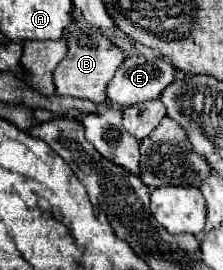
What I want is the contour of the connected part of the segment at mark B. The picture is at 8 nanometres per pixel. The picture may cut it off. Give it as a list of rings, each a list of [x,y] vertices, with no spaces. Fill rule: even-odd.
[[[82,26],[82,28],[86,28],[86,42],[82,44],[82,38],[78,38],[76,34],[68,36],[68,40],[66,40],[68,52],[54,70],[54,86],[60,96],[88,98],[94,104],[102,104],[102,102],[106,102],[104,88],[106,88],[108,80],[112,80],[116,68],[124,62],[124,54],[98,28],[88,28],[88,26]]]

